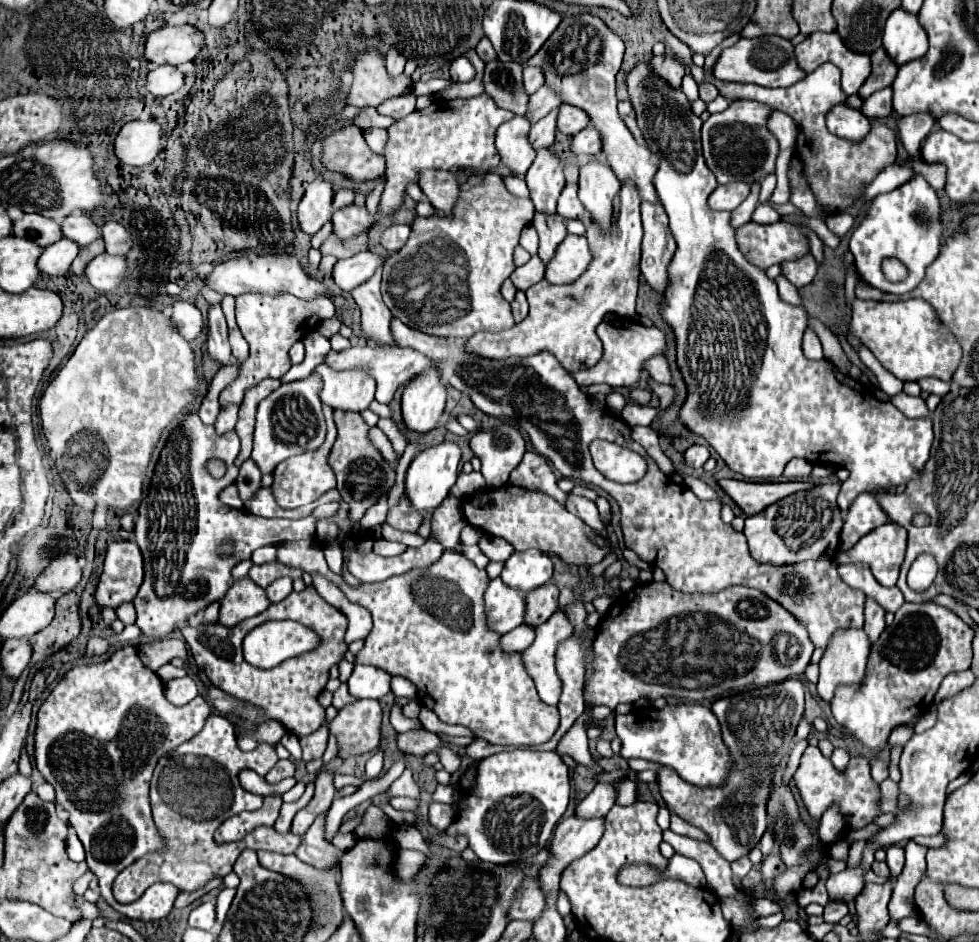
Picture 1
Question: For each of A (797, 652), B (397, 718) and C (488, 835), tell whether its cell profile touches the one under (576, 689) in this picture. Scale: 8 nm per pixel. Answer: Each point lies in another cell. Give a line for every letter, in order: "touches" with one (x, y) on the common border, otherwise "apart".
A: touches (584, 689)
B: apart
C: touches (545, 750)

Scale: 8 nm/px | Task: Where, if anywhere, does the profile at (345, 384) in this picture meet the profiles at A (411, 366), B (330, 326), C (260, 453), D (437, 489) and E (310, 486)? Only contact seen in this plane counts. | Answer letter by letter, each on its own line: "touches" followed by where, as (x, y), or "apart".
A: touches (355, 370)
B: apart
C: touches (319, 387)
D: apart
E: touches (328, 406)

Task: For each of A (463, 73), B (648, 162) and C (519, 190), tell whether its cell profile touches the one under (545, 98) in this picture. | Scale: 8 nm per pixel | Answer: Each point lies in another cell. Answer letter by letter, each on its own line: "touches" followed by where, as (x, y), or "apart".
A: apart
B: touches (555, 91)
C: apart

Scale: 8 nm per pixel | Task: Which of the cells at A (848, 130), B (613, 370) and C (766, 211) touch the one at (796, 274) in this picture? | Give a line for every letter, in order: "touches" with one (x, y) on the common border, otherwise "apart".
A: apart
B: apart
C: apart

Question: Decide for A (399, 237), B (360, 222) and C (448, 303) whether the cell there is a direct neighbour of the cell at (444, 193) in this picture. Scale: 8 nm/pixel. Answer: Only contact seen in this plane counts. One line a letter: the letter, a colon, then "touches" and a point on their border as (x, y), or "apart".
A: apart
B: touches (431, 170)
C: touches (456, 202)

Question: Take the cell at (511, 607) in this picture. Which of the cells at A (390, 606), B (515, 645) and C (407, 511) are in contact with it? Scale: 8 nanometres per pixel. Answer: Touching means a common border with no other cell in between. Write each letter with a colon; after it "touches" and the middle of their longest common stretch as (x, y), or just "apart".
A: touches (486, 612)
B: touches (513, 629)
C: apart

